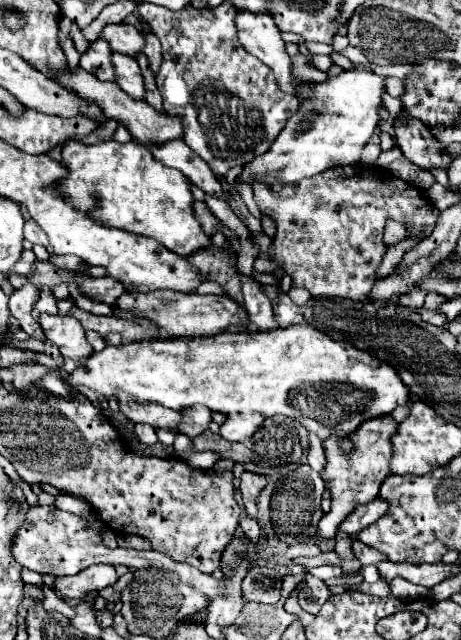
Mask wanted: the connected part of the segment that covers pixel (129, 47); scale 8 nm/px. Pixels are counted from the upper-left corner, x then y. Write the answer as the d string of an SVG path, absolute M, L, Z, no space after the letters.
M132 24L108 26L108 30L104 30L102 38L106 38L110 42L114 52L126 54L130 58L136 58L138 54L142 54L142 50L146 46L144 34L136 26L132 26Z

